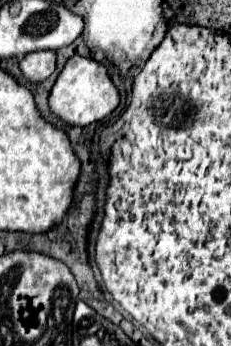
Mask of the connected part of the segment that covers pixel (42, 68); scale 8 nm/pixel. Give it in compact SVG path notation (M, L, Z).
M34 51L20 61L22 75L32 83L40 83L48 79L54 73L54 69L56 69L54 51Z

